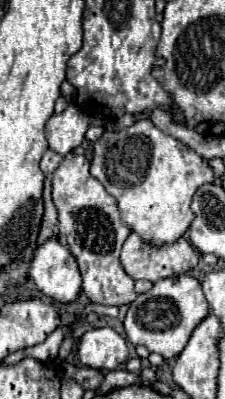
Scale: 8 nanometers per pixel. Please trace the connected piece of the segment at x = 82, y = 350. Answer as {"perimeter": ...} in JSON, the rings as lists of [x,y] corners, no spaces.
{"perimeter":[[[94,328],[78,340],[78,360],[90,368],[116,370],[128,360],[126,340],[112,328]]]}

